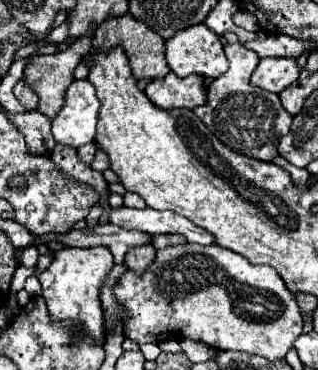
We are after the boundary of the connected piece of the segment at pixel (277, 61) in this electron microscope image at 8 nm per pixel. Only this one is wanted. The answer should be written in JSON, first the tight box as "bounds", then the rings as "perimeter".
{"bounds":[251,57,301,93],"perimeter":[[[267,57],[259,59],[259,65],[251,75],[251,83],[271,93],[281,93],[299,79],[299,73],[301,69],[293,57]]]}

